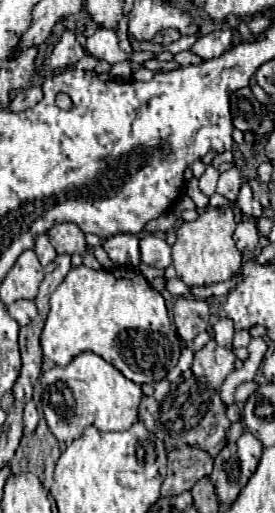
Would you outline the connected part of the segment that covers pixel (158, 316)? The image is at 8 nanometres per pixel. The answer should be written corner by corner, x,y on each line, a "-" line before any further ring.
85,265
73,267
63,279
63,283
51,293
49,303
51,309
41,335
41,349
43,355
49,357
55,365
67,365
81,351
93,351
107,363
117,367
129,381
143,385
161,381
179,359
181,341
177,335
173,335
173,325
169,321
165,299
147,283
147,279
137,269
93,271

